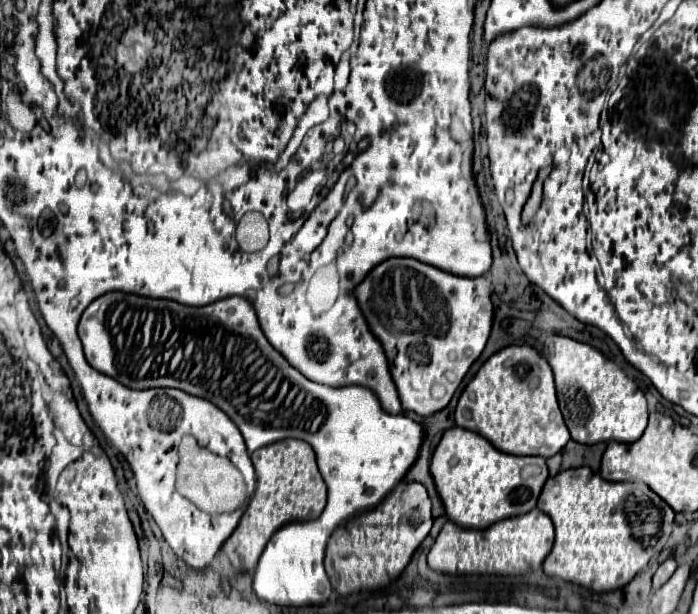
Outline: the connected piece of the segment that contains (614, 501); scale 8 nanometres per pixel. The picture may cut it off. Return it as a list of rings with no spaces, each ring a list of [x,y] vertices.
[[[588,466],[560,470],[556,476],[550,476],[544,484],[544,490],[538,498],[538,508],[548,514],[556,528],[556,542],[548,558],[544,560],[544,572],[548,576],[574,582],[594,592],[610,592],[626,586],[638,572],[642,572],[650,558],[654,556],[652,548],[642,548],[642,544],[632,536],[630,524],[626,520],[626,482],[606,482],[600,474],[592,472]]]

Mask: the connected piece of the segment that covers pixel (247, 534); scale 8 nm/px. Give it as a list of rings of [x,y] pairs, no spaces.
[[[280,440],[252,452],[252,464],[256,468],[256,490],[250,504],[232,532],[224,542],[222,552],[230,558],[238,572],[252,574],[258,558],[270,540],[270,536],[288,522],[314,520],[326,506],[326,484],[318,472],[314,450],[304,440]]]

